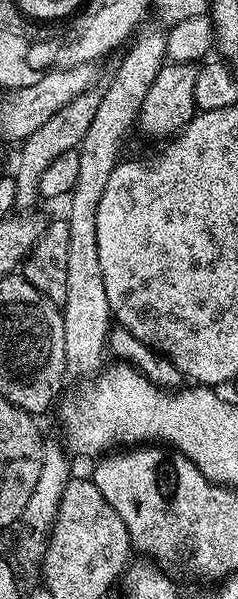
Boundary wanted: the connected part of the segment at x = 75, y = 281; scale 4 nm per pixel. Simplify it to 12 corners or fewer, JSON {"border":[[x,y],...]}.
{"border":[[164,36],[124,50],[79,146],[67,198],[63,351],[96,374],[111,314],[95,211],[136,126]]}

